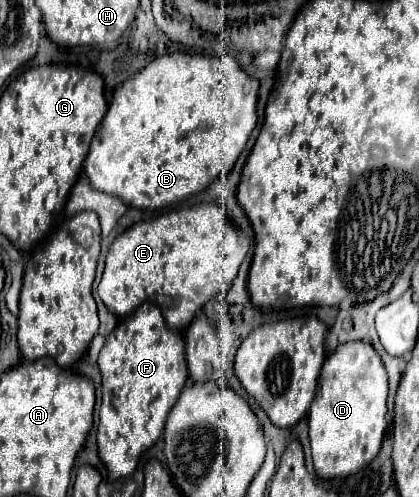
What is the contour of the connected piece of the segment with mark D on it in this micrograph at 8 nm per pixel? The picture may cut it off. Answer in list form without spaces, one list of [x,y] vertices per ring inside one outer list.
[[[341,343],[323,363],[317,395],[309,409],[313,465],[321,479],[349,477],[369,465],[387,429],[387,373],[371,343]]]

